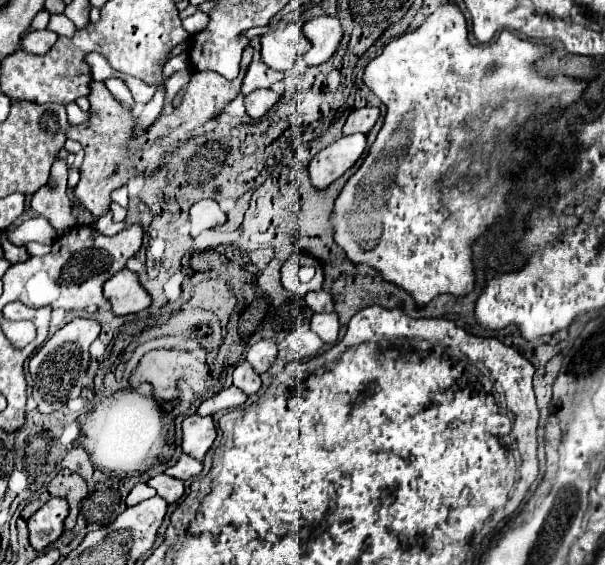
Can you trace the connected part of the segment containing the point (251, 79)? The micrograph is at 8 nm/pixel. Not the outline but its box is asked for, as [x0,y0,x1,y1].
[242,62,284,96]

